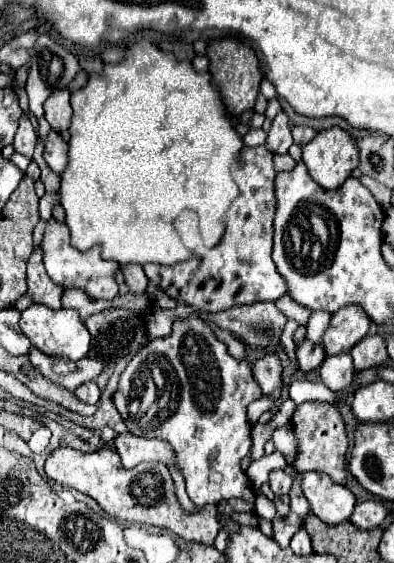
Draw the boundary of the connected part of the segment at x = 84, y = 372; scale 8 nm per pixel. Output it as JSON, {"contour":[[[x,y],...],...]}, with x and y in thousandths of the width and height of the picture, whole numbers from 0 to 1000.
{"contour":[[[91,616],[76,620],[76,641],[96,659],[107,659],[112,670],[122,670],[127,677],[137,677],[147,684],[162,684],[178,694],[188,694],[193,687],[203,687],[218,677],[244,673],[269,652],[269,645],[259,645],[249,638],[228,638],[228,634],[208,634],[193,645],[178,638],[117,634]]]}

